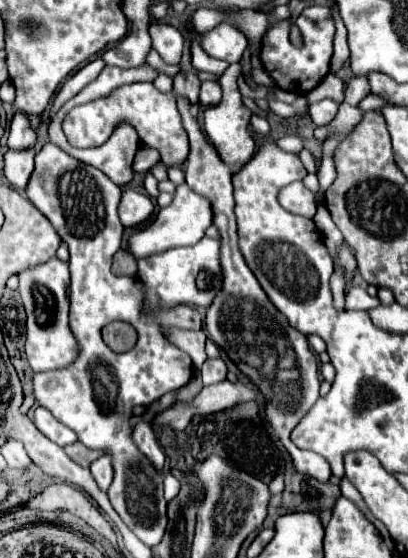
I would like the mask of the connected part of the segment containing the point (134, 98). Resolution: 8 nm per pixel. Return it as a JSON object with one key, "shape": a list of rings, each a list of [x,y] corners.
{"shape":[[[151,82],[121,86],[117,92],[113,92],[113,96],[107,96],[107,100],[95,100],[85,106],[75,106],[63,122],[63,132],[69,144],[73,144],[75,148],[93,148],[93,146],[101,146],[111,136],[119,120],[131,122],[139,132],[139,138],[147,146],[159,150],[161,160],[167,166],[179,166],[187,160],[189,140],[185,128],[181,126],[181,118],[175,106],[175,94],[173,92],[163,94]]]}

